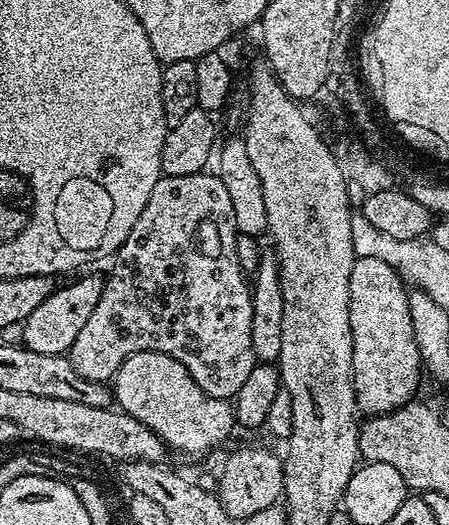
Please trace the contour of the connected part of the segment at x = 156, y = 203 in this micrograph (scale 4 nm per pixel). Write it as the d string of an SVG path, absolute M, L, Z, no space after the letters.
M207 171L195 172L189 176L161 175L154 190L150 190L150 202L146 202L146 210L142 210L142 214L138 214L138 222L134 222L134 230L130 230L126 242L118 249L111 261L112 269L106 272L102 298L98 298L98 306L94 306L90 319L86 322L86 326L82 326L82 331L79 332L78 338L74 338L74 346L70 349L70 359L74 370L78 370L78 374L82 374L82 378L108 382L115 377L122 362L126 362L126 358L130 358L130 354L161 352L182 362L182 366L186 366L186 370L190 370L194 382L198 382L198 386L202 386L202 390L206 390L206 394L210 394L210 398L231 401L238 394L238 390L242 390L242 385L250 375L250 370L254 370L254 366L258 362L254 346L251 345L250 334L252 294L246 273L238 262L238 250L236 249L238 233L234 218L234 202L230 202L230 194L224 183L220 181L219 175L208 175Z

